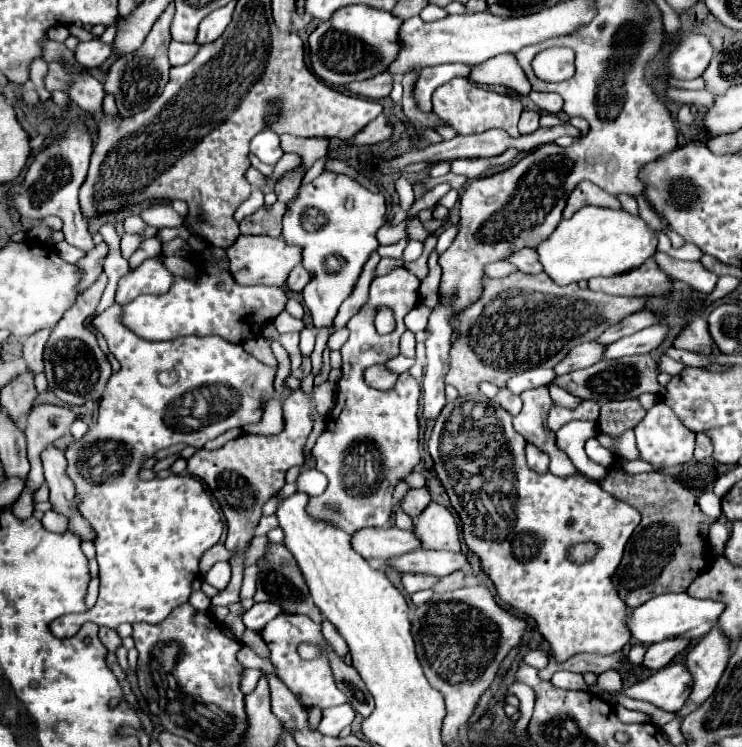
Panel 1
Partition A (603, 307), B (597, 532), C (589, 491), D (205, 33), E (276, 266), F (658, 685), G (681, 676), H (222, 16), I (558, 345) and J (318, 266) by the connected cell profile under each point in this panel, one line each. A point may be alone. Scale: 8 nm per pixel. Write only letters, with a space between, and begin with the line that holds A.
A I
B C
D H
E
F G
J

